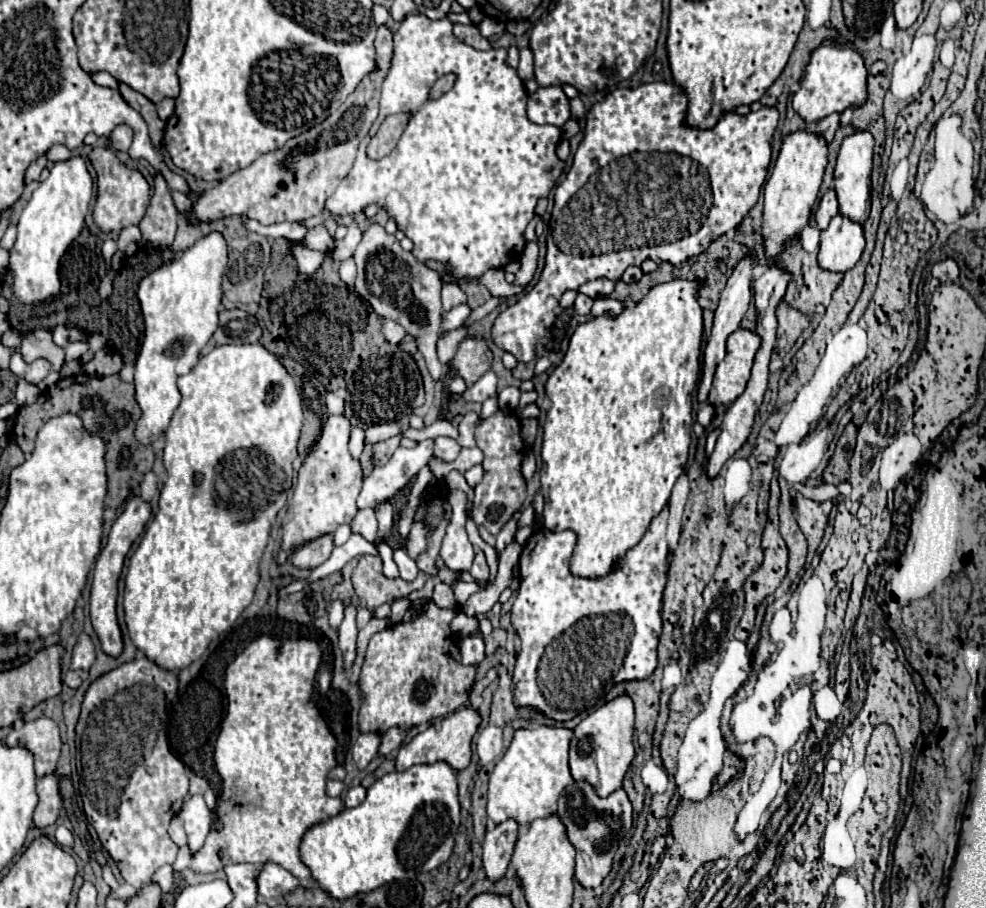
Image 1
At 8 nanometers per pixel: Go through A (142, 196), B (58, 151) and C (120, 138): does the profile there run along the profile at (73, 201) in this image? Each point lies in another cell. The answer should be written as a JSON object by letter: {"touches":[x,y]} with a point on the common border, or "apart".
{"A":{"touches":[93,192]},"B":{"touches":[63,160]},"C":"apart"}

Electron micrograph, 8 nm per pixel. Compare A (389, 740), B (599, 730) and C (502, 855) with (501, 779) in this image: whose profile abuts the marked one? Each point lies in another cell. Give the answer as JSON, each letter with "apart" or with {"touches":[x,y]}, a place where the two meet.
{"A":"apart","B":{"touches":[568,757]},"C":{"touches":[503,821]}}

